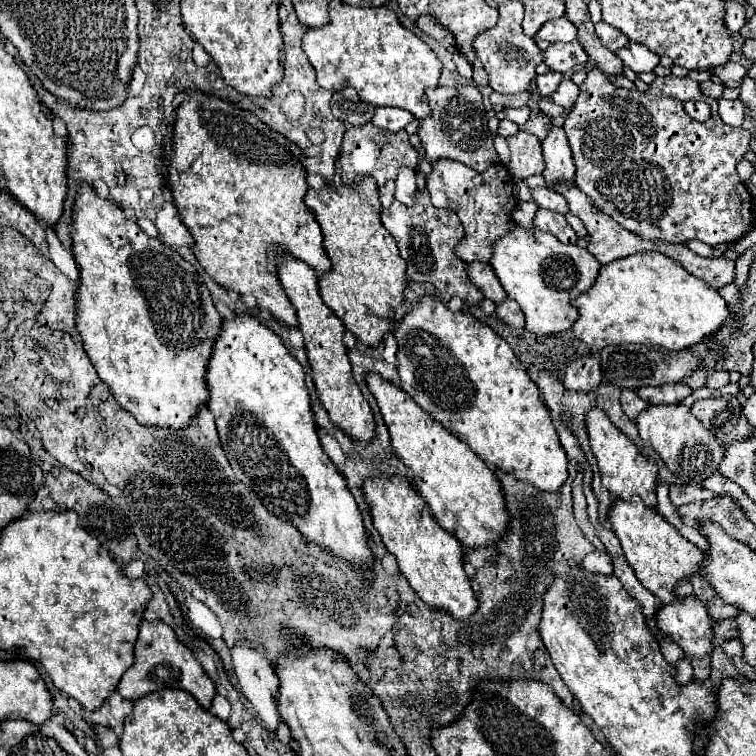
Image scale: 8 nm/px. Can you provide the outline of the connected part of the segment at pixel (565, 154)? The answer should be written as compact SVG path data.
M552 125L548 137L544 139L544 179L550 189L556 185L574 185L574 159L570 153L570 145L566 141L566 133L562 127Z

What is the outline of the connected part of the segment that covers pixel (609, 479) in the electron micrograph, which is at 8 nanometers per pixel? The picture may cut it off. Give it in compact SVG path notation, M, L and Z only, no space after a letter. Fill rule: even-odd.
M592 409L586 417L590 447L594 451L594 457L598 461L600 473L602 473L602 485L616 497L616 499L632 499L638 495L650 509L656 509L656 481L658 481L658 467L656 461L646 459L640 449L628 441L626 435L622 435L600 409Z

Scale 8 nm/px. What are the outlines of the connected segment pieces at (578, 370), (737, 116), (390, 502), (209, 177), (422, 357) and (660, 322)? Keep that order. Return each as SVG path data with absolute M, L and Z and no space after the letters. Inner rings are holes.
M588 355L578 361L574 361L564 375L564 387L580 393L590 393L600 385L602 373L600 373L600 363L596 357Z
M718 99L718 105L720 105L720 117L726 125L732 125L732 127L740 127L742 125L742 119L744 119L744 105L740 99L734 99L734 101L728 101L728 99Z
M404 477L368 479L364 483L364 495L370 501L372 523L382 535L386 549L396 557L402 575L408 579L418 597L432 609L442 609L454 619L470 619L478 613L478 597L472 589L472 581L464 569L462 545L444 531L426 501L410 487Z
M186 91L178 103L172 147L176 153L168 167L172 197L184 225L194 237L194 255L198 263L224 289L238 295L254 295L258 307L268 309L276 321L286 327L298 327L296 311L278 279L278 259L284 253L290 253L294 259L304 261L318 273L330 271L330 259L322 247L322 229L314 213L302 201L308 193L308 183L306 169L302 165L304 155L300 149L250 111L200 91Z
M422 297L416 305L412 305L410 313L404 315L404 319L400 321L398 327L394 327L394 337L398 341L398 375L400 375L400 387L434 419L438 421L446 431L450 431L452 435L456 435L460 441L464 441L480 459L484 459L488 465L504 471L504 473L512 473L516 479L540 489L540 491L558 491L564 481L568 479L568 459L566 459L566 451L564 447L560 445L560 439L558 439L558 431L556 427L552 425L552 419L550 419L550 413L548 409L544 407L542 399L540 399L540 391L536 387L536 383L528 377L526 369L520 365L520 361L516 359L514 351L510 349L510 345L500 337L496 335L486 323L474 319L470 313L454 313L448 309L446 303L442 303L440 299L434 299L434 297Z
M638 253L602 267L594 287L580 293L574 307L580 317L572 331L594 351L622 343L648 343L666 351L682 351L716 335L730 319L718 289L660 253Z

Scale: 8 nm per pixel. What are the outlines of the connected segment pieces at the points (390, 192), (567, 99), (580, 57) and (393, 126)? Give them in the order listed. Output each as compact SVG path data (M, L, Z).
M388 181L384 187L378 189L380 191L380 203L382 203L384 209L388 209L392 205L392 201L394 201L394 189L396 189L394 181Z
M564 79L564 81L558 85L558 89L554 91L554 103L556 103L556 105L562 105L564 109L570 109L570 107L574 105L578 93L580 93L578 85L576 85L574 81L570 81L570 79Z
M578 41L572 43L552 43L546 51L544 51L544 63L552 69L552 71L560 71L566 73L568 69L574 69L578 65L586 65L588 55L582 49L582 45Z
M378 107L376 113L374 113L374 117L372 117L372 123L376 127L380 127L380 129L386 129L386 131L400 131L412 119L414 119L412 113L402 111L398 107Z

